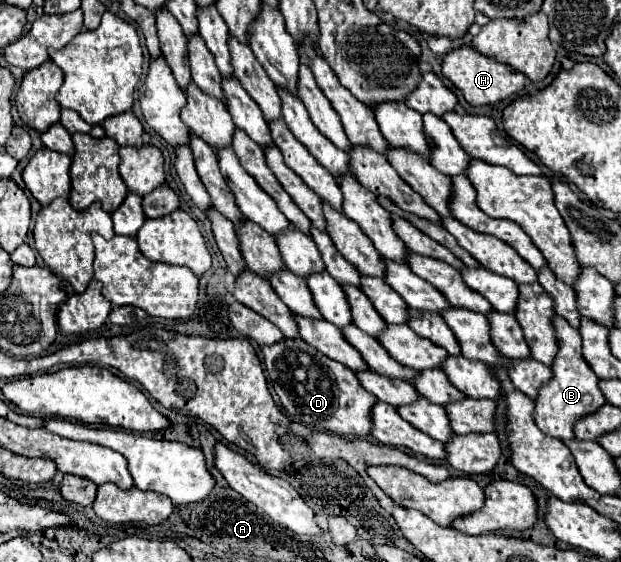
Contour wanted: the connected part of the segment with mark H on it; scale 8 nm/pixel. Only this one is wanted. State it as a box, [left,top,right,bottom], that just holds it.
[441,46,525,106]

